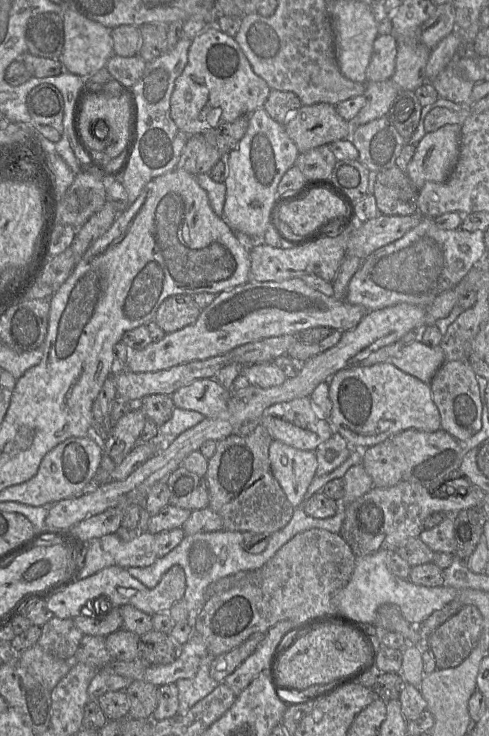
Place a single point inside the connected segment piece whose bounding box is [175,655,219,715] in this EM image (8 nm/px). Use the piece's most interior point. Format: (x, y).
(191, 690)

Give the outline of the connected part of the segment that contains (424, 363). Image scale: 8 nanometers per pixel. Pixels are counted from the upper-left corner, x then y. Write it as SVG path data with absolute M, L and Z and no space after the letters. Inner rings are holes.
M415 340L403 346L400 356L388 359L385 363L392 363L401 371L430 384L445 361L445 354L440 345L429 347L420 340Z

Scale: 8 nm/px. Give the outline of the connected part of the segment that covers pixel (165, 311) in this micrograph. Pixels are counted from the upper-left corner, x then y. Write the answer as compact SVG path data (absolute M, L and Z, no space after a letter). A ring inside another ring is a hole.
M177 294L166 298L155 314L154 322L167 334L193 324L201 309L193 295Z

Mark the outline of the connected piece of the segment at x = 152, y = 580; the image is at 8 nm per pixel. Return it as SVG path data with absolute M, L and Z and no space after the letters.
M338 502L337 513L329 518L314 518L306 514L303 507L294 508L294 513L289 523L282 529L272 533L269 536L269 542L265 550L259 554L250 554L244 550L243 536L239 531L214 531L199 532L191 535L185 535L183 540L168 554L158 557L156 561L148 567L128 567L127 571L147 588L154 588L161 577L175 565L179 565L185 572L186 589L184 600L188 610L188 621L194 626L194 620L206 603L206 589L214 581L235 574L237 572L246 572L258 570L275 553L296 534L312 528L325 529L334 534L340 534L343 521L345 519L345 508Z

